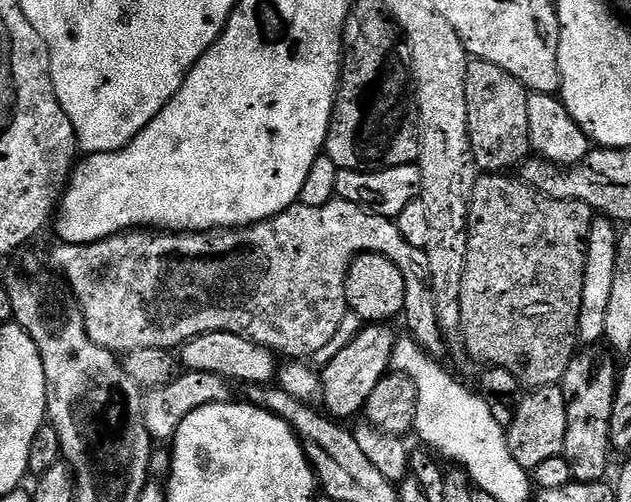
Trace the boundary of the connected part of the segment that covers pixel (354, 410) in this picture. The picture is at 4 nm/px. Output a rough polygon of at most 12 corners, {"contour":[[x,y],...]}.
{"contour":[[367,324],[321,370],[322,409],[362,415],[397,334]]}

